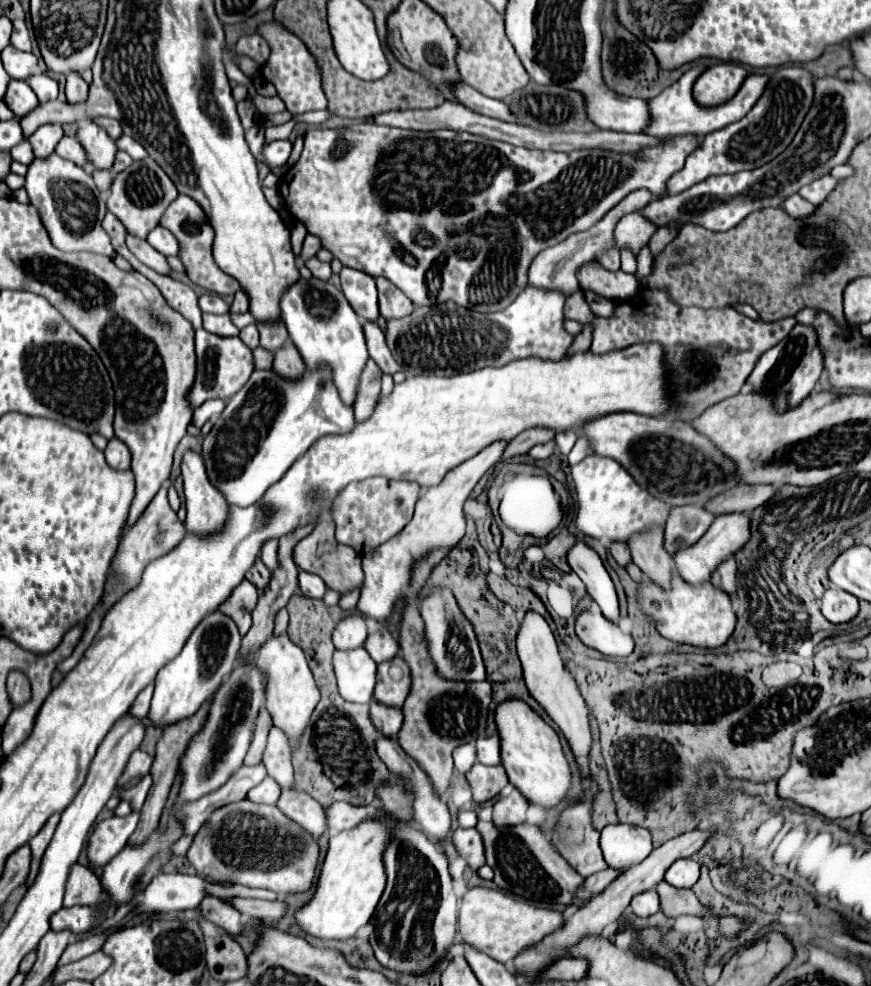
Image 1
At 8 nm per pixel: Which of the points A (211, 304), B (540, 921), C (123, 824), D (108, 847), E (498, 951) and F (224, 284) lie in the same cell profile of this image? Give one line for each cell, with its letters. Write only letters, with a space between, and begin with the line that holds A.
A
B E
C D
F

